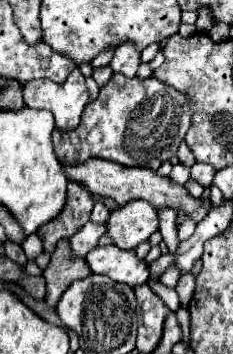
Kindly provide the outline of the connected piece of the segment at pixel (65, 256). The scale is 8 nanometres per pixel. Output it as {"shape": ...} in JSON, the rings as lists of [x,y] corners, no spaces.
{"shape":[[[58,242],[56,250],[50,256],[50,264],[44,270],[44,280],[46,280],[46,304],[56,310],[56,304],[60,296],[66,292],[66,288],[90,274],[88,264],[84,258],[78,258],[70,250],[70,242]]]}

